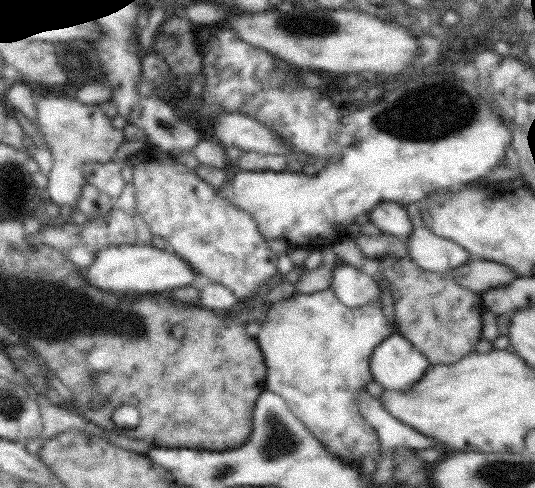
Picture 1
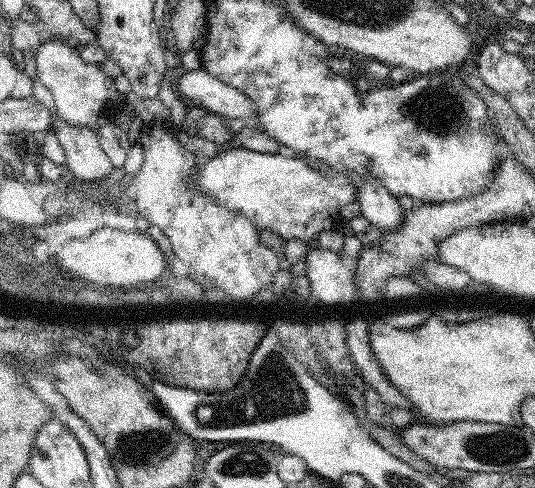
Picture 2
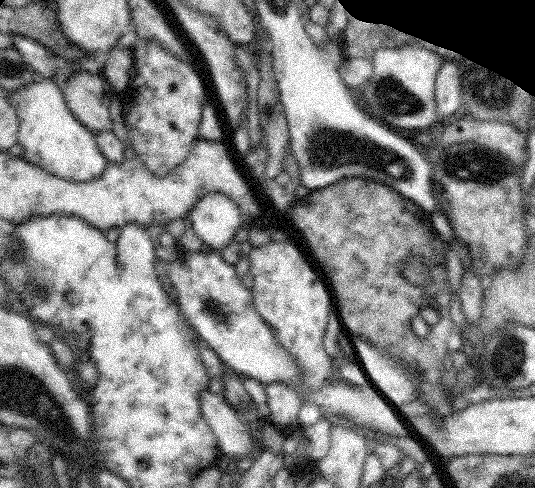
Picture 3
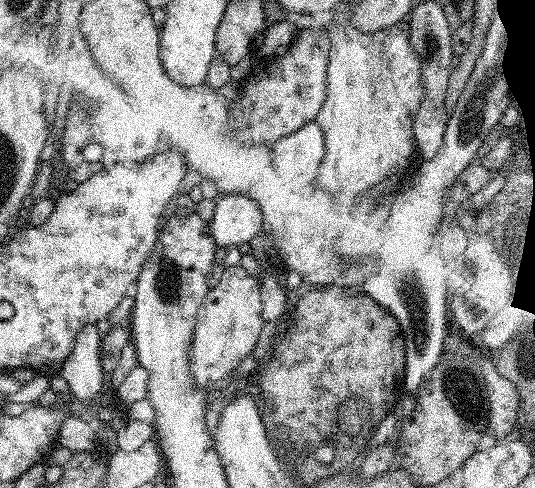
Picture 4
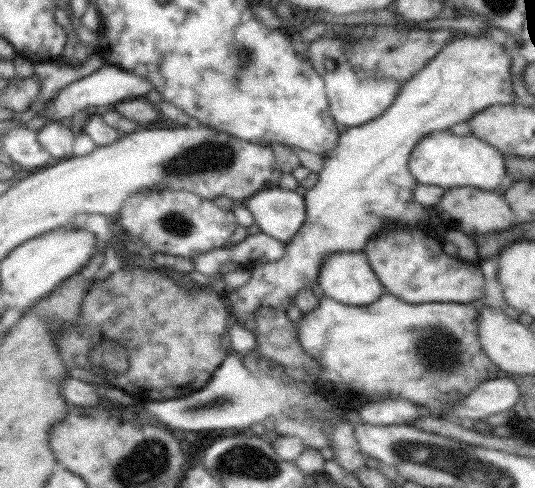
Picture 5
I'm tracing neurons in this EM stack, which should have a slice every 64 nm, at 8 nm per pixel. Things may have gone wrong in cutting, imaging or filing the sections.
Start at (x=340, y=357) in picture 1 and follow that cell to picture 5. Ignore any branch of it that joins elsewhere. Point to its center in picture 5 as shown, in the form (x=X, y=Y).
(x=366, y=186)

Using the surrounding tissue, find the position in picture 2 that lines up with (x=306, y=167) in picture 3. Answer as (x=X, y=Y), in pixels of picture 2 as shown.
(x=279, y=358)

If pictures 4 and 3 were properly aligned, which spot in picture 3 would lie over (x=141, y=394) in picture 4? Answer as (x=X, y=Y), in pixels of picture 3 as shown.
(x=292, y=409)

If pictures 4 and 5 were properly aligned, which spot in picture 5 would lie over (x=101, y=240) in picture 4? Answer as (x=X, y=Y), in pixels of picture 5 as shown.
(x=247, y=84)

